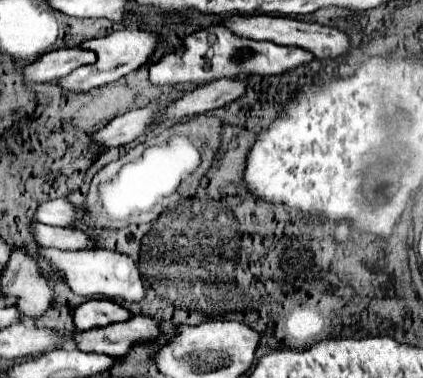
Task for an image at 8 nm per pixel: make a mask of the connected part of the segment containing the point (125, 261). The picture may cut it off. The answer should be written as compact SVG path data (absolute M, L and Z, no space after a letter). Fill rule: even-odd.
M41 249L41 255L45 255L53 263L53 269L59 275L63 275L69 287L79 295L85 297L103 295L109 299L125 299L125 301L143 301L147 297L137 263L125 253L109 249L83 249L83 251Z

